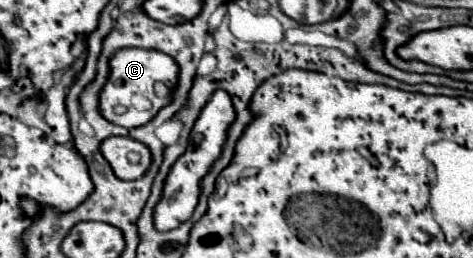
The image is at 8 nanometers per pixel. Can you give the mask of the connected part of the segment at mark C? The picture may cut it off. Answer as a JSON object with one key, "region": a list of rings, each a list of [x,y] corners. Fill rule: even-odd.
{"region":[[[121,49],[117,51],[111,61],[111,73],[109,79],[101,91],[101,113],[105,119],[109,119],[115,125],[121,127],[141,127],[143,123],[149,123],[167,103],[171,103],[171,97],[159,97],[155,93],[155,83],[165,83],[169,89],[175,89],[175,83],[179,81],[179,65],[177,61],[161,51],[145,51],[145,49]],[[141,95],[151,101],[151,109],[141,111],[133,107],[133,97]]]}

